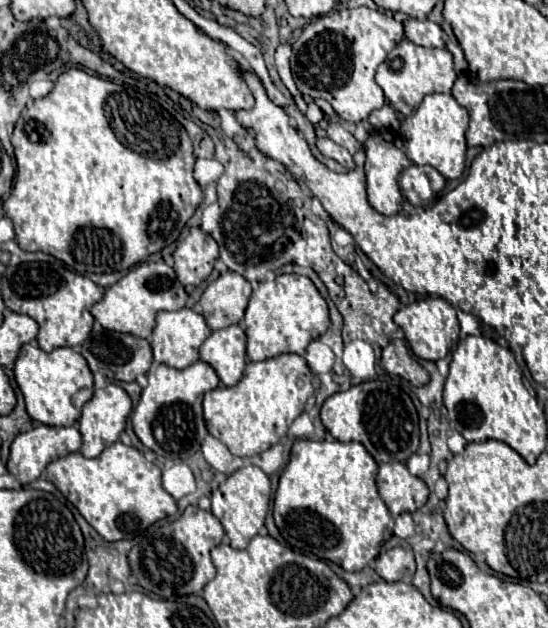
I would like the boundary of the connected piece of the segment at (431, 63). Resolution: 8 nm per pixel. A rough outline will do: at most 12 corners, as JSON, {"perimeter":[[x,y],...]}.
{"perimeter":[[404,38],[376,82],[394,110],[410,116],[426,94],[450,92],[446,48]]}

